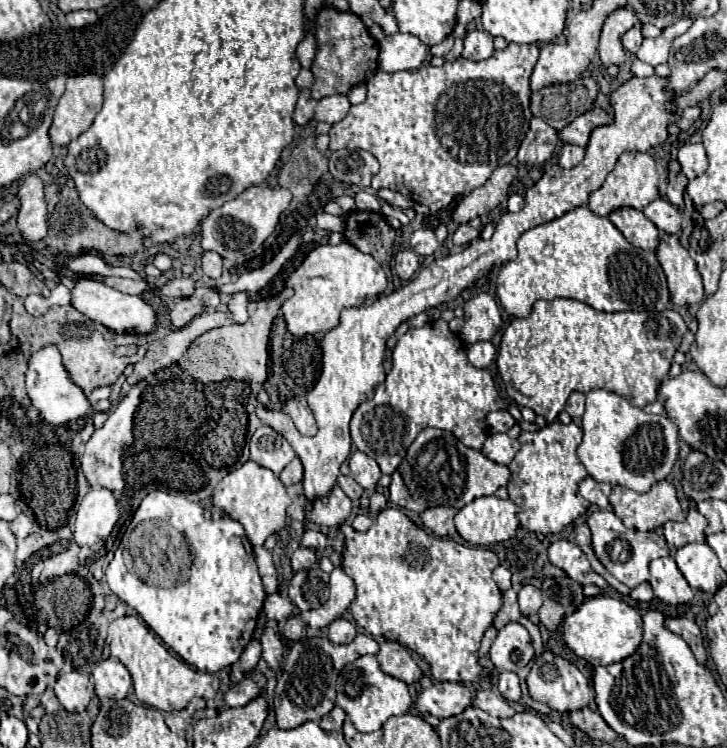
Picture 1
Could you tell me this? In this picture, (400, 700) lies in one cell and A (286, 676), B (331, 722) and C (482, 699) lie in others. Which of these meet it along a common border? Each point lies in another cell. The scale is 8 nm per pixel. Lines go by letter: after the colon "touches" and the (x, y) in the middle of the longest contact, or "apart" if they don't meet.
A: touches (342, 668)
B: touches (342, 709)
C: apart

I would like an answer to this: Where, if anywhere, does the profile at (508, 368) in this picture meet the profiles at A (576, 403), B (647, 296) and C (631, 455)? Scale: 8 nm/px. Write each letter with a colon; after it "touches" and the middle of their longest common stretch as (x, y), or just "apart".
A: touches (570, 394)
B: touches (590, 306)
C: touches (616, 394)

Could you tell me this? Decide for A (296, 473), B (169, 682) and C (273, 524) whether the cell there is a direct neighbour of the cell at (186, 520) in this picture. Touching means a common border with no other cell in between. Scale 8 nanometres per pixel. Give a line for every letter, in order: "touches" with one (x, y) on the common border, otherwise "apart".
A: apart
B: touches (173, 651)
C: touches (240, 524)

